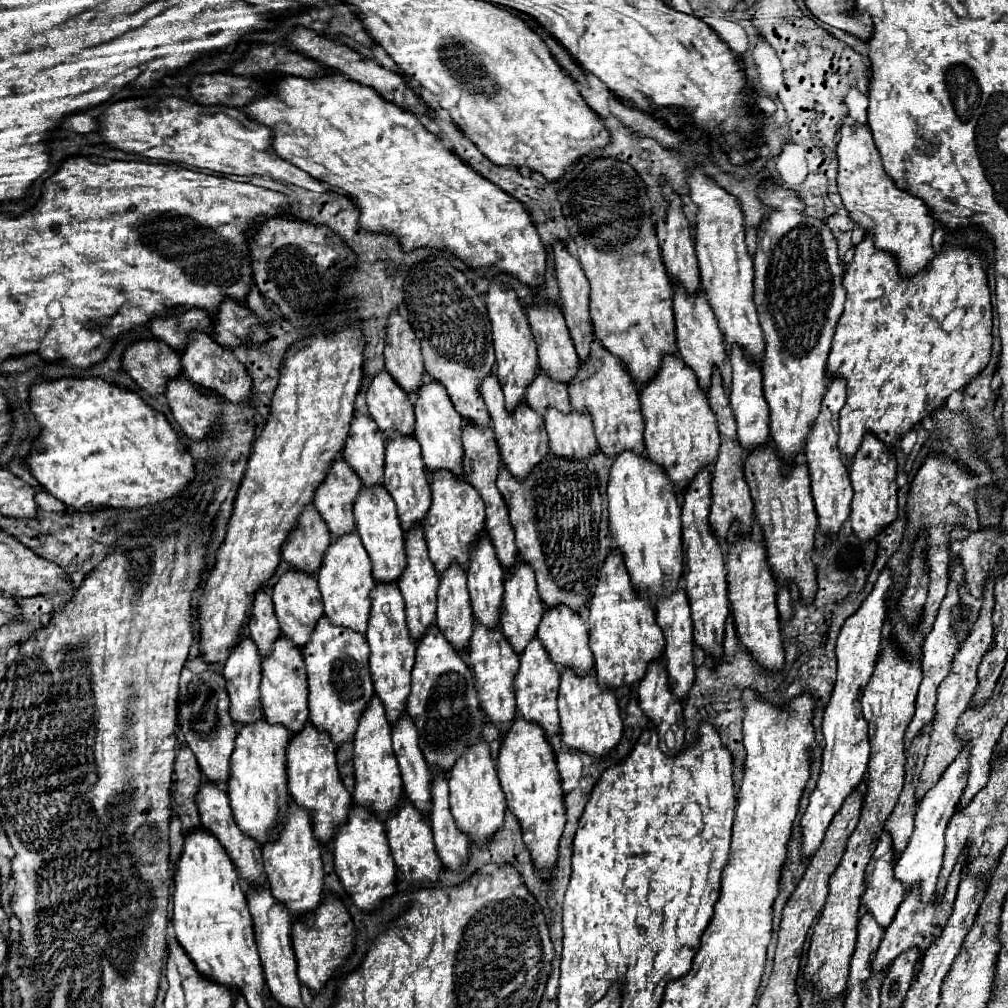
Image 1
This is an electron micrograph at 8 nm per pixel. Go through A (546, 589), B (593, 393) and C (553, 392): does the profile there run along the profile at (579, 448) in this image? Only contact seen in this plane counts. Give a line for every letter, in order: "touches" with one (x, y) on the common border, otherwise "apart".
A: touches (568, 458)
B: touches (591, 424)
C: touches (556, 409)

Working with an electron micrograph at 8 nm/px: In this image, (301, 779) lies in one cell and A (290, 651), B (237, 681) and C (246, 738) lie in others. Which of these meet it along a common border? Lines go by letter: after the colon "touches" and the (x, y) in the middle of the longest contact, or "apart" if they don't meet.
A: touches (302, 730)
B: apart
C: touches (286, 770)

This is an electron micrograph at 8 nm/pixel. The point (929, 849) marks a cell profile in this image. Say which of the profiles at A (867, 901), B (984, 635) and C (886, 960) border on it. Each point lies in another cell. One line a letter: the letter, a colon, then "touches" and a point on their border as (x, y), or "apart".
A: touches (897, 877)
B: touches (941, 774)
C: touches (919, 896)

